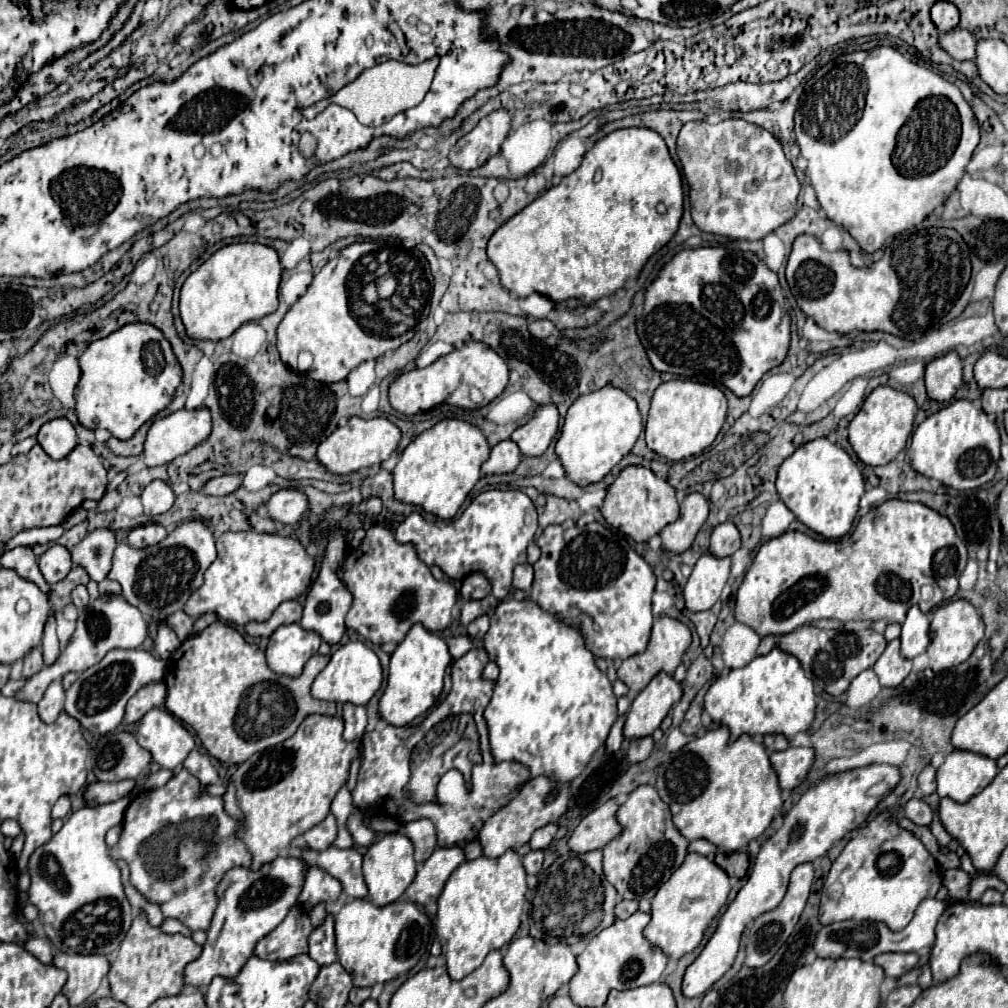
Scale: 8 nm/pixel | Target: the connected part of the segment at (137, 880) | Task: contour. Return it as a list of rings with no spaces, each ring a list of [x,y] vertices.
[[[183,768],[163,788],[147,790],[129,804],[123,834],[111,848],[111,858],[129,864],[131,884],[147,900],[159,904],[165,918],[181,920],[191,930],[207,930],[217,906],[215,886],[223,874],[235,866],[251,866],[251,854],[237,838],[237,830],[239,822],[225,812],[223,798],[207,794]]]

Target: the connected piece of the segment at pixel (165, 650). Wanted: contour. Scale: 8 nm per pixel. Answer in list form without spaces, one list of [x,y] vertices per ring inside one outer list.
[[[159,626],[159,632],[157,632],[157,638],[155,638],[155,650],[157,654],[163,658],[163,660],[169,660],[171,654],[179,648],[179,640],[175,636],[175,632],[167,626]]]

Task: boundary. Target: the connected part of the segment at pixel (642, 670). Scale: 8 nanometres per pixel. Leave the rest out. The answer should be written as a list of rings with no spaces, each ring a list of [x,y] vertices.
[[[661,616],[655,620],[653,624],[653,632],[651,632],[651,640],[649,640],[649,646],[643,654],[637,654],[637,656],[631,656],[627,660],[623,660],[617,668],[617,674],[619,674],[619,680],[623,680],[629,690],[633,694],[639,694],[655,674],[659,672],[667,672],[667,674],[673,674],[677,670],[677,666],[681,664],[683,660],[683,654],[689,650],[691,646],[691,630],[675,620],[675,618],[669,618],[669,616]]]

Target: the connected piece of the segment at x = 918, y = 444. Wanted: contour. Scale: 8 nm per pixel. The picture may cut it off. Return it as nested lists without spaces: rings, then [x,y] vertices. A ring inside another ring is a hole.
[[[957,400],[921,422],[909,446],[909,458],[915,472],[933,478],[955,490],[973,490],[991,482],[999,462],[999,430],[983,410],[969,400]]]

